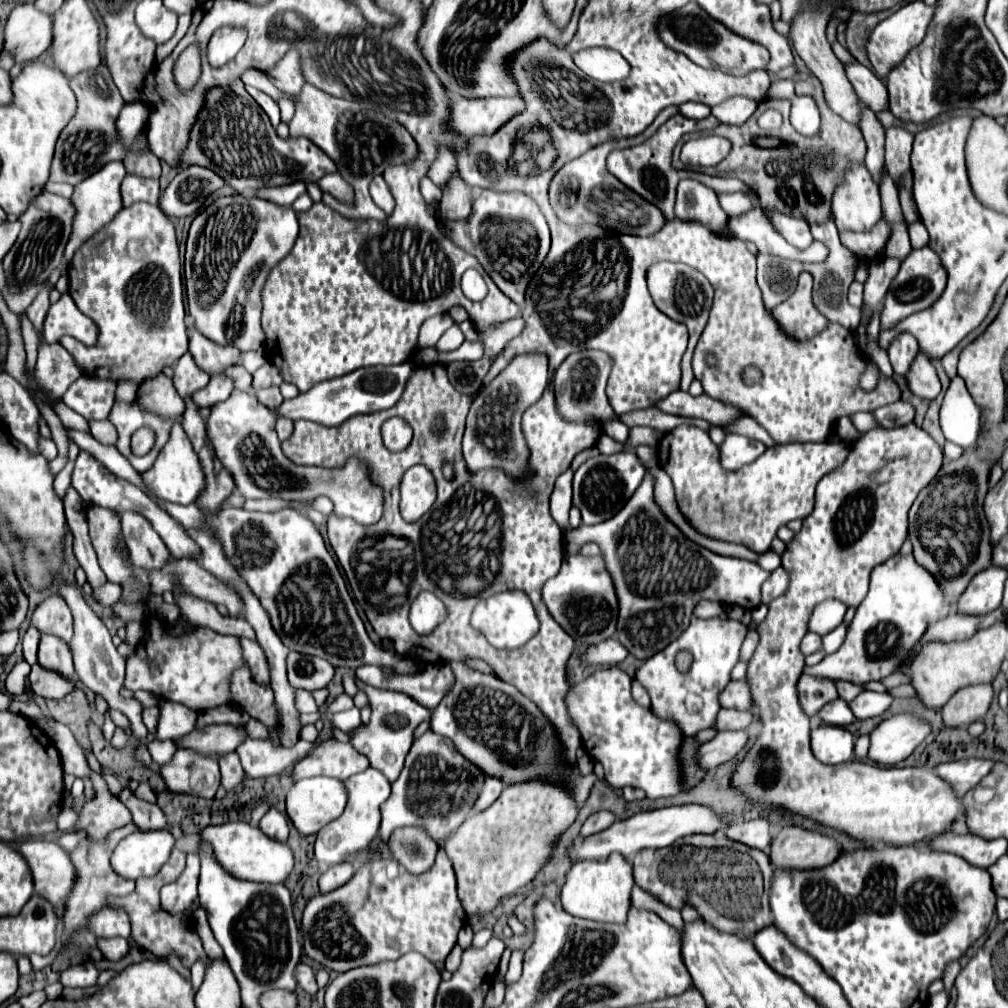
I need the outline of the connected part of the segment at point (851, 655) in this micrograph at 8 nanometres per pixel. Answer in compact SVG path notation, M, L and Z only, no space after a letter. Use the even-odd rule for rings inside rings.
M893 556L889 558L887 562L879 564L873 568L871 572L871 584L869 584L869 594L865 596L865 600L859 604L857 608L857 614L855 618L851 620L849 628L847 628L847 638L843 642L843 646L833 652L833 654L827 654L817 666L811 666L811 668L805 668L807 674L813 674L813 676L823 676L823 678L837 678L837 680L847 680L847 682L853 682L853 684L867 684L871 680L883 680L887 678L889 674L893 674L895 670L903 670L905 674L909 674L909 666L911 666L911 660L909 656L915 656L915 648L921 640L921 636L925 634L925 628L931 624L931 622L937 622L939 618L943 618L945 614L949 612L949 606L947 606L947 600L945 596L941 594L935 578L925 572L925 568L921 568L913 556Z

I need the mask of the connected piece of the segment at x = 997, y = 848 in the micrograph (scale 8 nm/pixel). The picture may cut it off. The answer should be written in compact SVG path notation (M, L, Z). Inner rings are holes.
M945 832L945 834L939 834L937 838L931 840L931 848L957 854L973 866L989 868L991 864L995 864L999 860L999 856L1007 854L1007 840L1005 838L985 840L975 834L959 836L959 834Z

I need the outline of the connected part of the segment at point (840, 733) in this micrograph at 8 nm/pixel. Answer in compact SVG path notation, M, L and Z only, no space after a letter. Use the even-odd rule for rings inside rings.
M823 724L811 732L811 750L823 764L841 764L853 758L855 736L839 726Z

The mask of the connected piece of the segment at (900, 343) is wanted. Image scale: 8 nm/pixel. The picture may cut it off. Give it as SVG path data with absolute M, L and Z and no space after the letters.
M899 334L895 338L895 342L889 346L889 360L891 360L891 366L893 366L893 372L901 378L907 376L909 372L909 366L913 364L915 356L919 352L919 346L917 346L917 340L909 334Z

